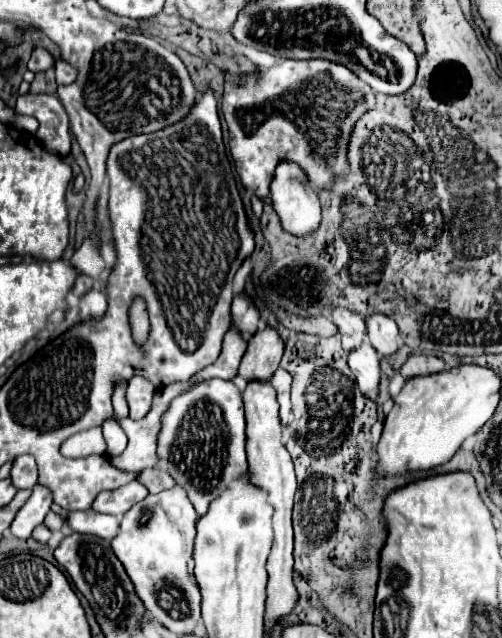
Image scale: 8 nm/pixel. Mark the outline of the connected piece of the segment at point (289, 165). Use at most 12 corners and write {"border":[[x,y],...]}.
{"border":[[280,160],[272,206],[290,234],[320,224],[320,202],[296,162]]}

